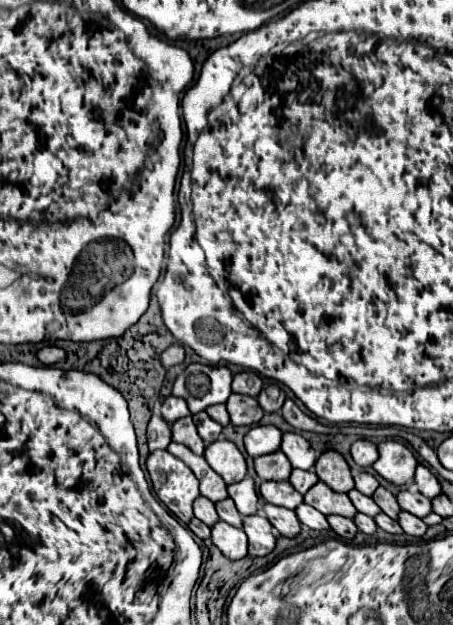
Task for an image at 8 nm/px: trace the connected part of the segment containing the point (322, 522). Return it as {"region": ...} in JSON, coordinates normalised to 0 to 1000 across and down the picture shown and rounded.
{"region":[[[667,805],[653,814],[653,824],[658,824],[662,837],[675,840],[675,843],[684,843],[684,846],[698,846],[698,850],[724,850],[728,846],[720,827],[711,821],[702,821],[698,814],[684,814],[684,808],[675,808],[675,805]]]}

